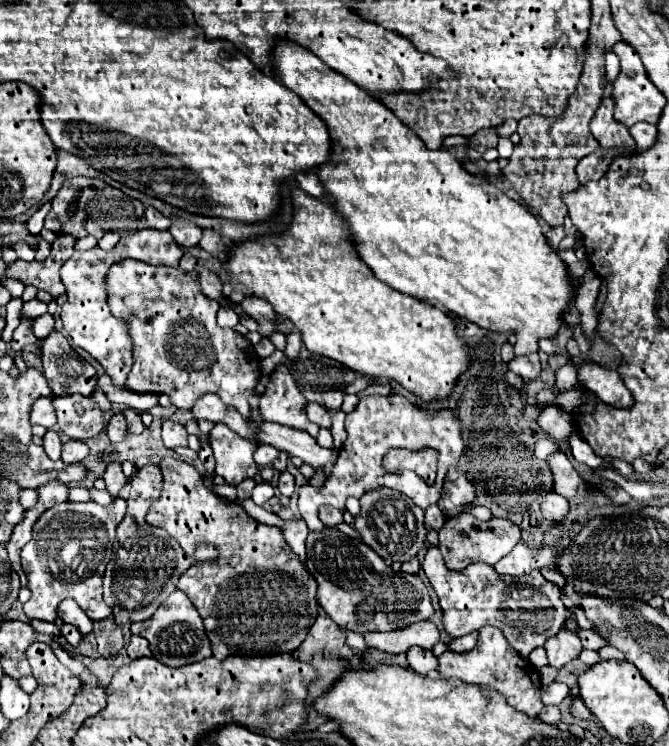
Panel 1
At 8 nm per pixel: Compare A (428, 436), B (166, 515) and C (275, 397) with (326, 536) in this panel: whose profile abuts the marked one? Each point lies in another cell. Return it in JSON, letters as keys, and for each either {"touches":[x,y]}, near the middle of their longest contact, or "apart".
{"A":{"touches":[318,531]},"B":{"touches":[315,582]},"C":"apart"}

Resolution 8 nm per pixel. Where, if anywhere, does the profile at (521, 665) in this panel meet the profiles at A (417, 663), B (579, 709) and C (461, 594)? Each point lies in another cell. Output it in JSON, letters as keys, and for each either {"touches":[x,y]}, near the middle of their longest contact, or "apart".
{"A":{"touches":[437,665]},"B":"apart","C":{"touches":[506,639]}}

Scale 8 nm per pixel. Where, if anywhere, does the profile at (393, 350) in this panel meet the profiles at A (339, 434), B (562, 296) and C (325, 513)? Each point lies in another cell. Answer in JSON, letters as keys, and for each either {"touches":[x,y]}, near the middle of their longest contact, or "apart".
{"A":"apart","B":{"touches":[380,279]},"C":"apart"}

